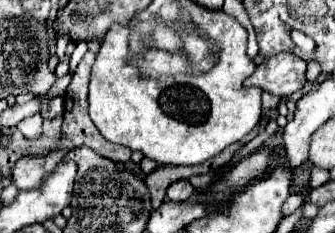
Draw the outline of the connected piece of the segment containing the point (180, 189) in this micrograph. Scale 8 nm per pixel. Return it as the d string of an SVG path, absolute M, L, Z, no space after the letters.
M178 180L178 182L174 182L174 184L168 186L166 198L168 200L176 200L176 202L184 202L184 200L190 198L192 192L194 192L194 186L188 180Z

